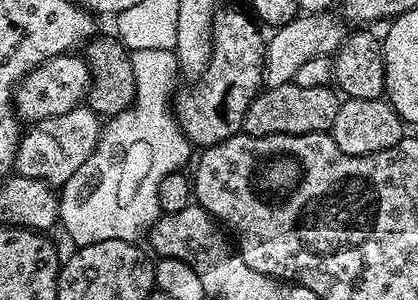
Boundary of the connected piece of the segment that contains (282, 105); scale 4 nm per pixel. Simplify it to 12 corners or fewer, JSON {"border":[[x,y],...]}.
{"border":[[289,83],[257,93],[243,132],[328,133],[337,90]]}

